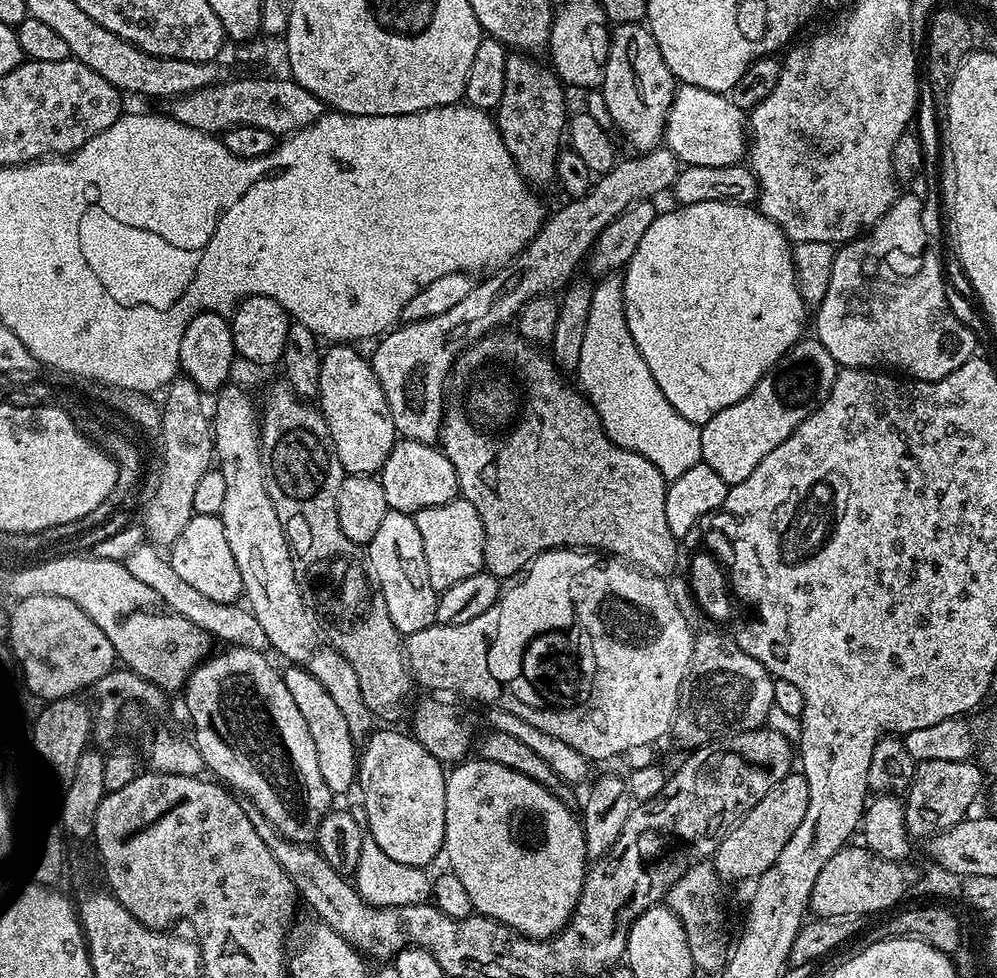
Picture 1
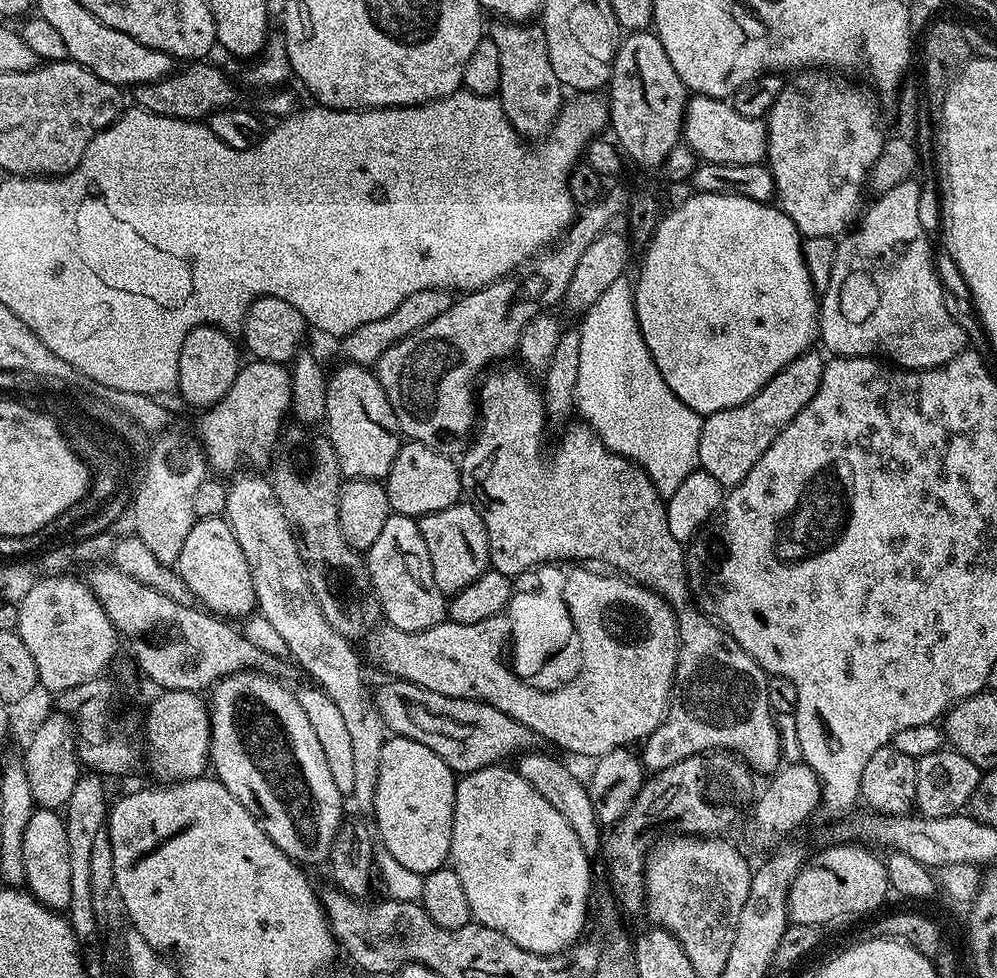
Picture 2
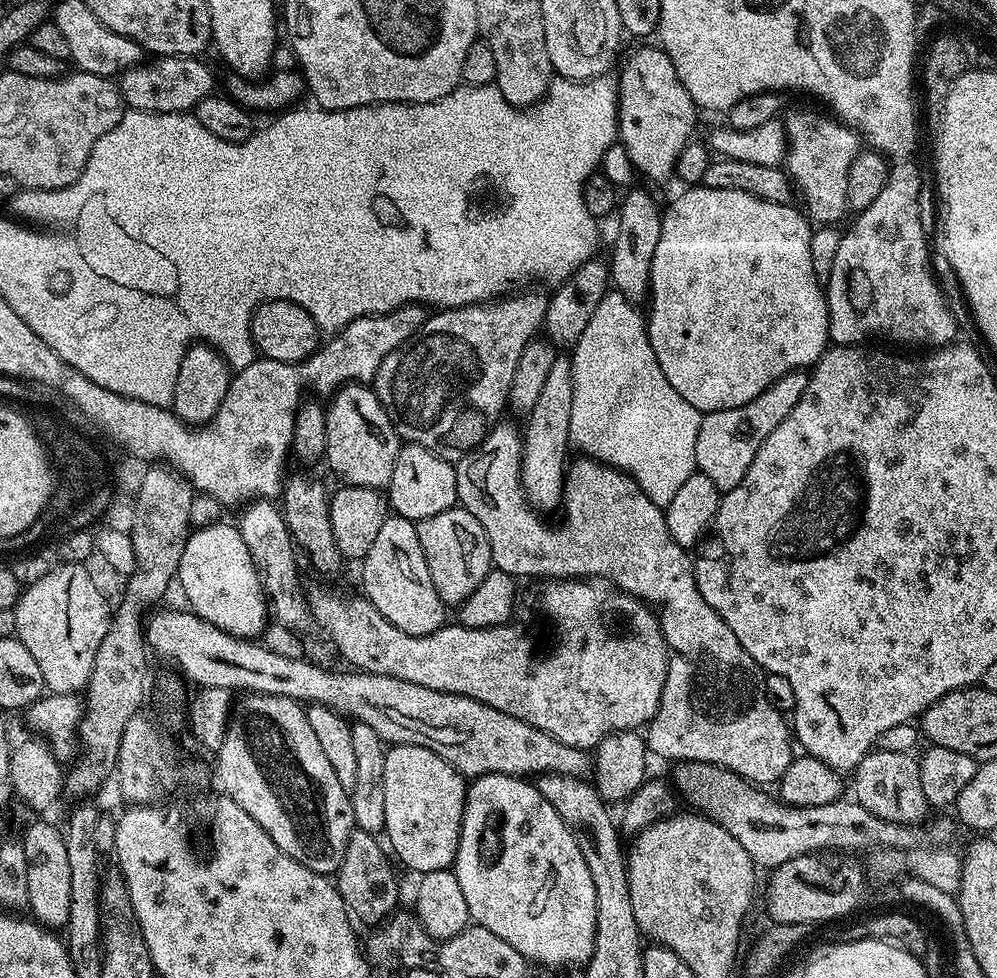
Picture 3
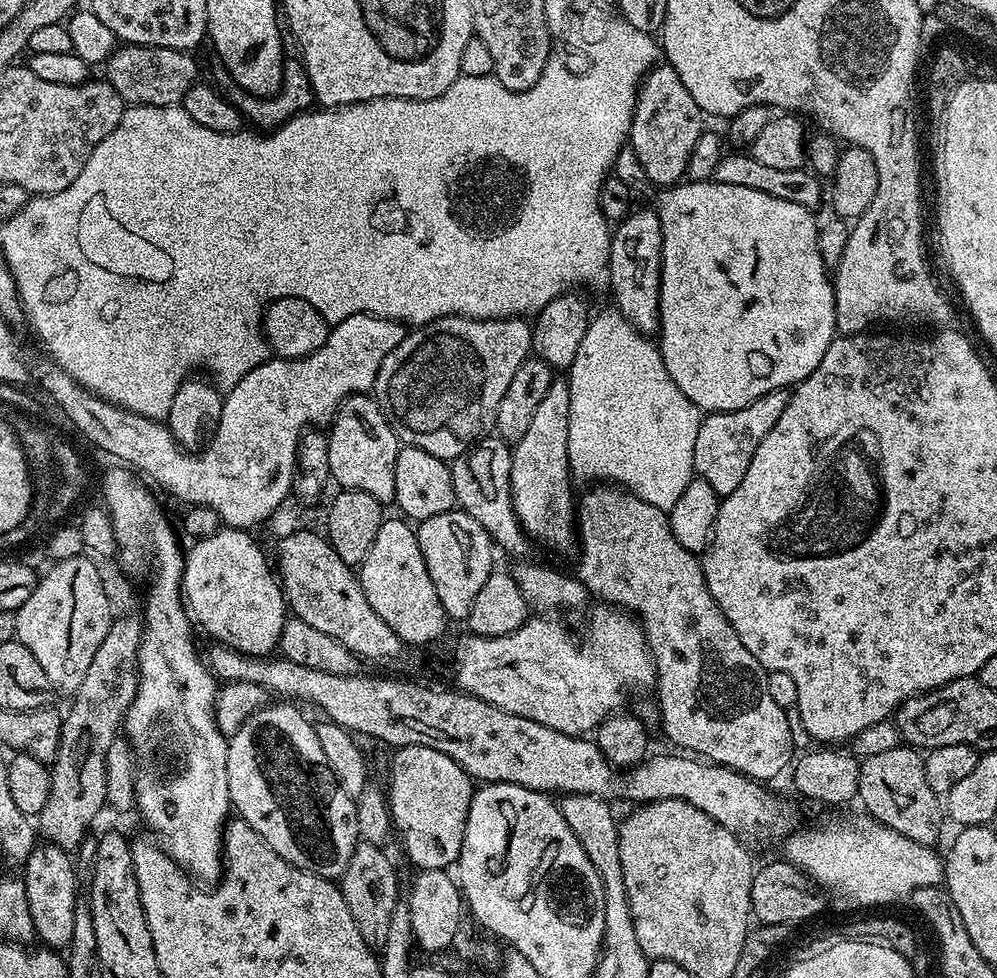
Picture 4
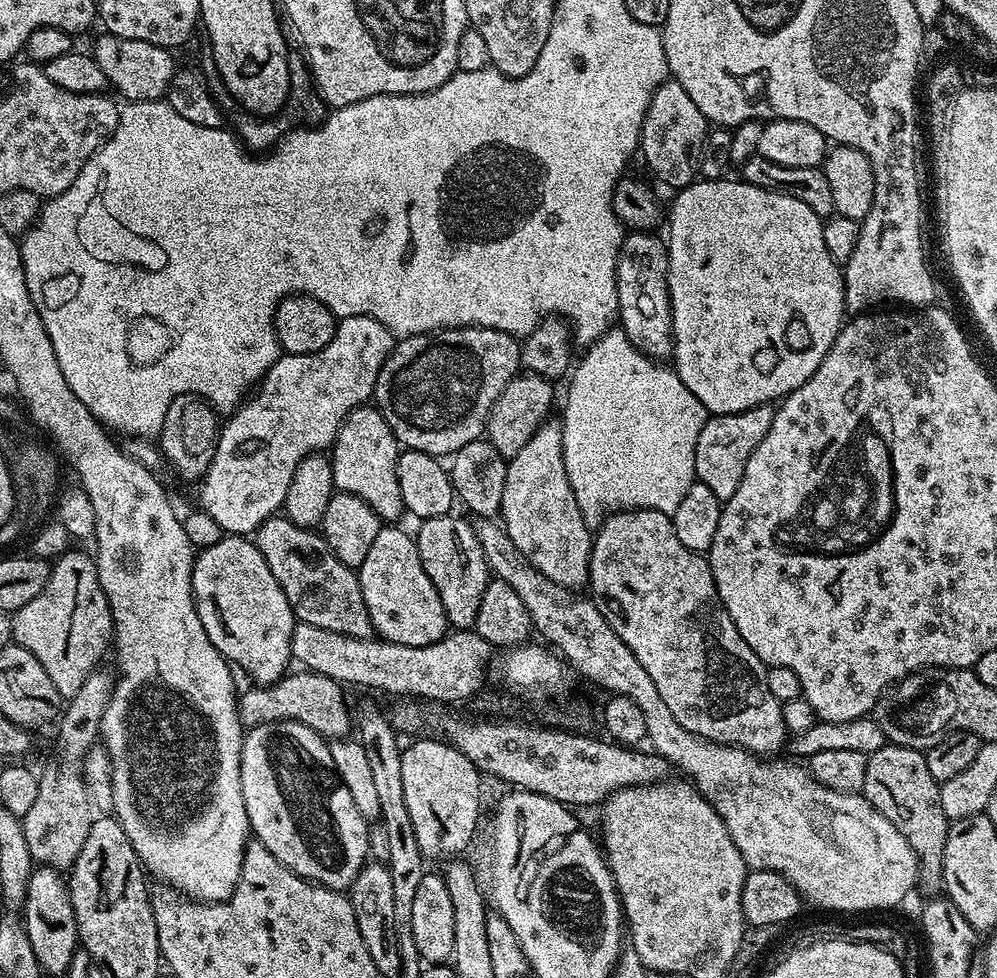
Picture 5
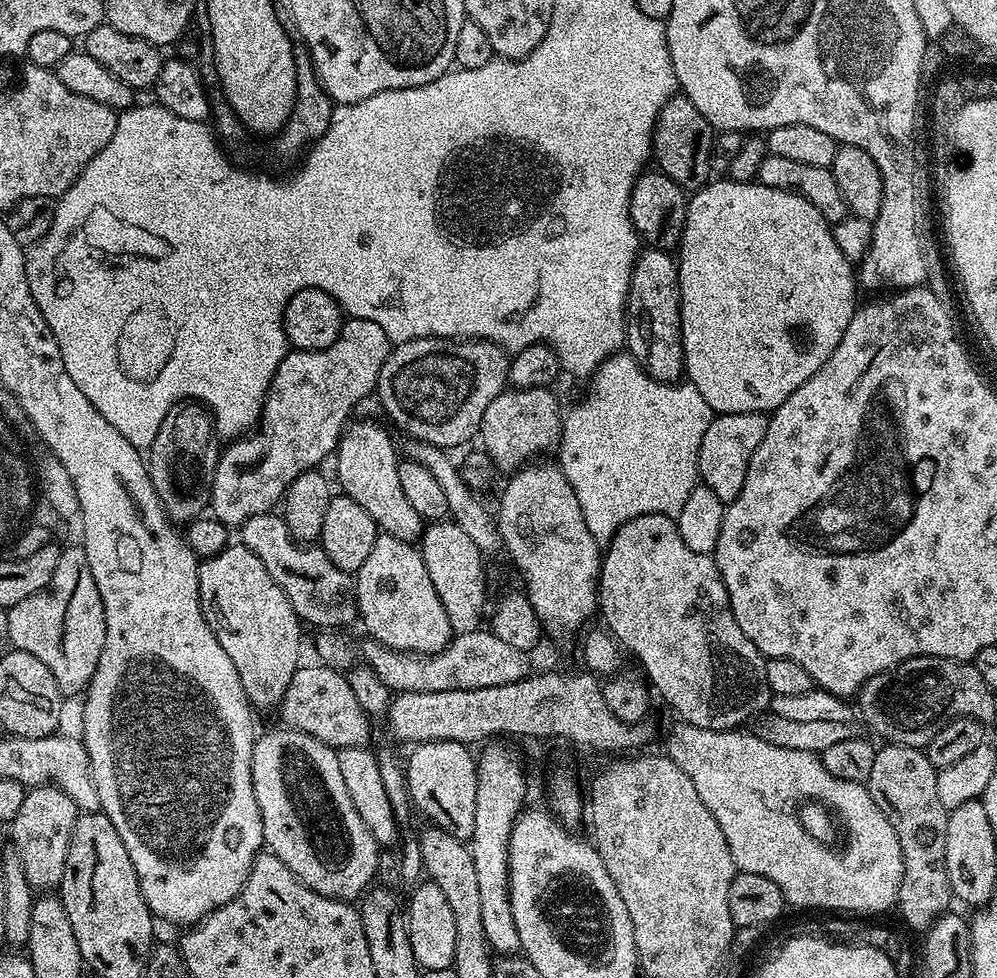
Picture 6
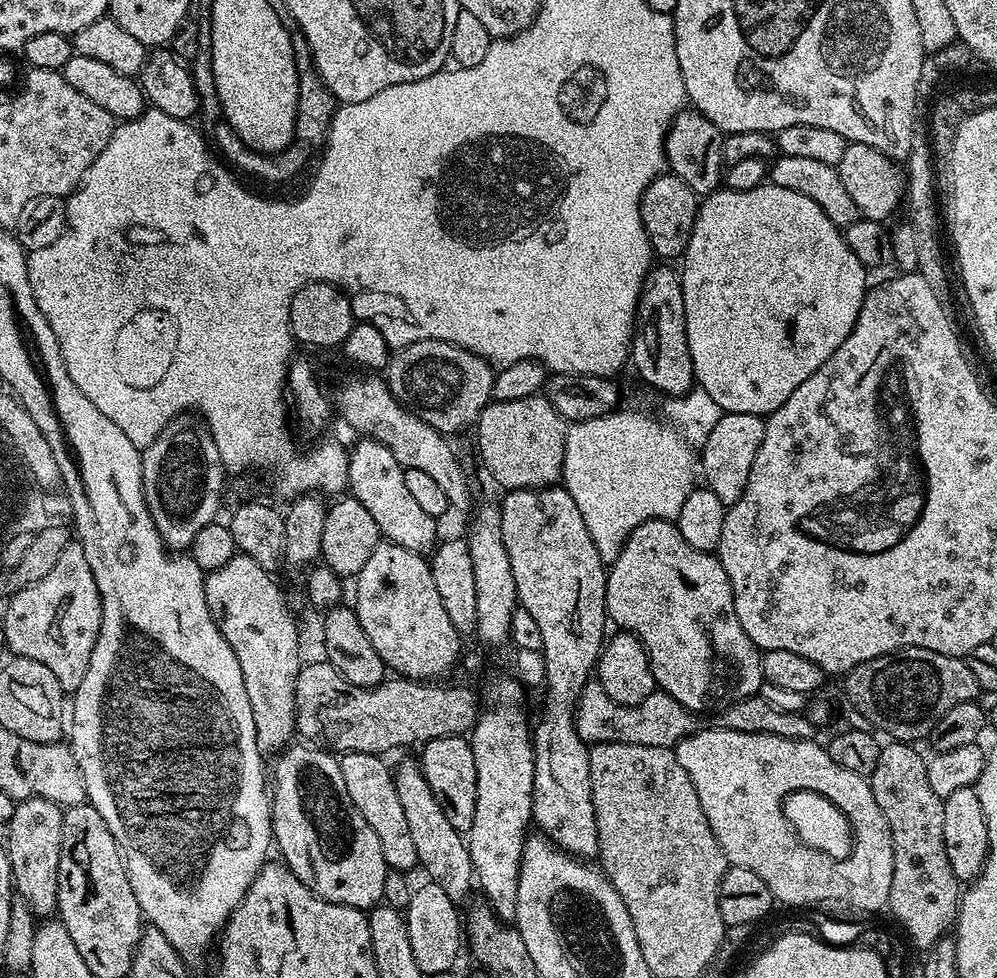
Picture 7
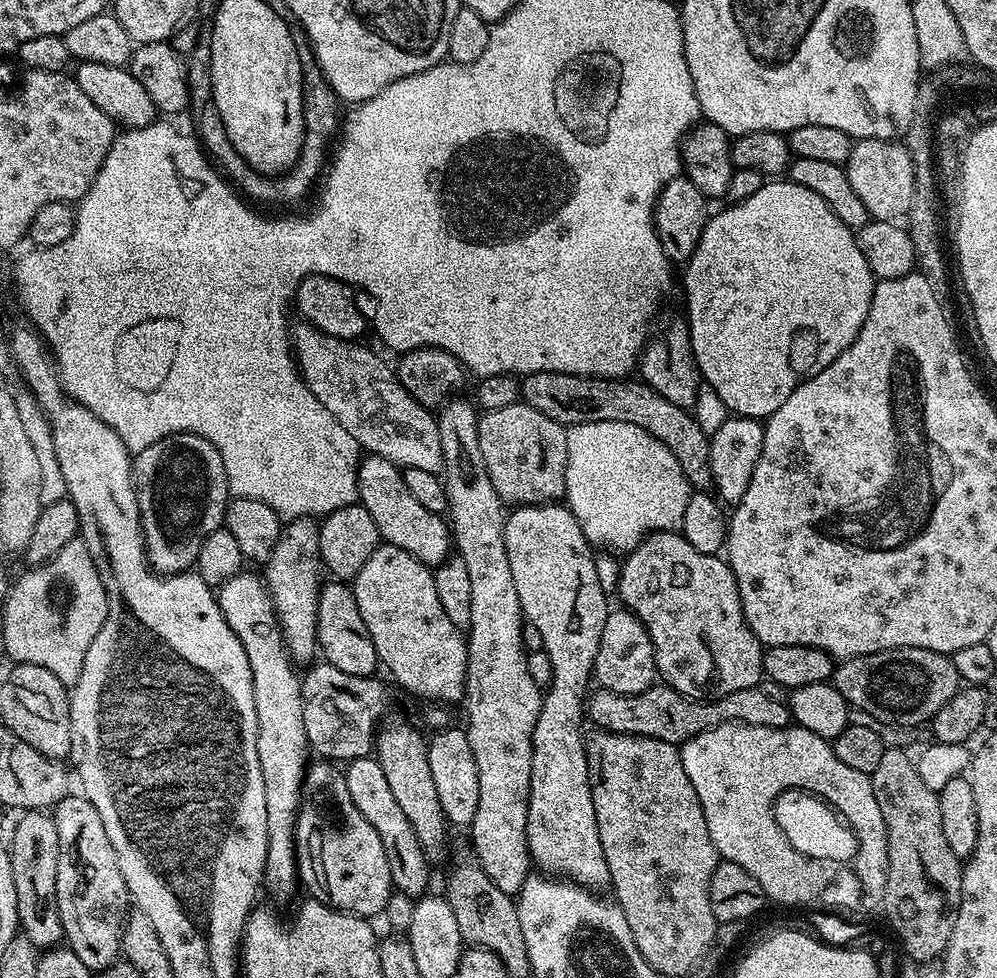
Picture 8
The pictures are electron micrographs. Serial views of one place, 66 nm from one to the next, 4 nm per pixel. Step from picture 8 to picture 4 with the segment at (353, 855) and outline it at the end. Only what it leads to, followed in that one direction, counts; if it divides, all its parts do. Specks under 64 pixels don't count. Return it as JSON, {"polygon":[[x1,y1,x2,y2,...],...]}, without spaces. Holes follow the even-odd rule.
{"polygon":[[292,702,269,703,246,718,237,732,230,736,226,774,232,808,240,811,237,812,239,819,245,820,272,847,274,854,295,868,316,876,339,878,344,875,356,845,361,843,356,801,353,793,337,782,334,770,330,770,313,721,308,721,295,706]]}

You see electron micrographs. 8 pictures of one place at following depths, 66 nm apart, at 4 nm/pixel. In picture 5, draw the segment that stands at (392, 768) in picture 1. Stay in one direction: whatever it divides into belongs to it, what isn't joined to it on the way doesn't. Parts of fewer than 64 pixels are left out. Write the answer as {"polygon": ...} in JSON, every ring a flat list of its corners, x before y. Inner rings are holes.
{"polygon":[[416,738,411,741,412,744,403,749,400,753,402,758,402,794,406,794,406,810,410,810,410,822,414,822,414,835,418,837,418,850,422,850,422,854,429,861,442,860,447,855,450,858,459,857,460,852,464,852,472,844,472,839,476,836,476,827,480,824,480,780,482,781,482,773,474,766,474,762,470,762,470,758,466,758,466,754,462,754,462,750,458,750,454,746,445,744,442,740,434,740,431,738]]}

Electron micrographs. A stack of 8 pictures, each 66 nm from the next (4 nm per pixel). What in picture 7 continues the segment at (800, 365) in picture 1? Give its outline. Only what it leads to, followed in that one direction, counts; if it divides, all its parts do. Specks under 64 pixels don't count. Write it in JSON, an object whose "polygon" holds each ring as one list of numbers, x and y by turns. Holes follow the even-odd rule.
{"polygon":[[726,412,718,418,718,426,710,430,704,447,698,452,698,468,704,471,703,483,726,506,731,506,742,498,746,482,750,478,750,466,754,466,754,454,762,446,765,417,754,414]]}

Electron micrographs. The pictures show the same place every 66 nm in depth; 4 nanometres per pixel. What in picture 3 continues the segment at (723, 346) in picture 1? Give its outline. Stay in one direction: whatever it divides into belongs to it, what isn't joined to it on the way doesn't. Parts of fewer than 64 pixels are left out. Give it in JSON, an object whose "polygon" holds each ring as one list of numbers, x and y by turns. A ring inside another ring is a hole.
{"polygon":[[688,186,684,193,669,208,663,209,664,221,660,227,658,246,654,250,652,269,650,270,650,303,646,308,646,323,650,346,654,346,654,358,658,358,658,366,662,366,662,374,670,381,670,386,701,412,726,410,734,406,742,406,762,390,766,390,778,378,791,372,808,370,820,359,820,355,829,347,828,335,828,297,821,281,814,274,814,262,810,262,810,238,814,228,807,215,799,207,792,208,791,203,779,204,769,200,754,198,754,194,746,194,742,190,714,190,703,186]]}

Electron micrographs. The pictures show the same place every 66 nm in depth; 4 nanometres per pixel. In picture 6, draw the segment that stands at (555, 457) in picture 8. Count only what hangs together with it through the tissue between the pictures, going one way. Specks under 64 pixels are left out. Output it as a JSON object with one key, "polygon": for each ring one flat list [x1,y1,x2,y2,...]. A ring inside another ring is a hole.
{"polygon":[[512,388,498,394,486,414,482,414,478,440,481,440,482,451,490,457,501,473,511,474,517,468,535,461,543,452,548,452,560,444,560,431,564,428,564,416,560,404,556,401,552,388,531,388,522,390]]}

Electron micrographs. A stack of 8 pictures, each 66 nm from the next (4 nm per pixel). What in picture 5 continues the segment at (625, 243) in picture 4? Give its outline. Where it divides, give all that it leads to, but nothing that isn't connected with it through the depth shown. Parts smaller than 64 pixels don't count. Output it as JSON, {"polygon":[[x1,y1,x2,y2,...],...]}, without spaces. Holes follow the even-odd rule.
{"polygon":[[655,231,634,232,625,235,620,256,616,260,616,297,618,298,618,327,630,342,651,360,664,362,672,355,672,303,668,289,668,246,656,237]]}

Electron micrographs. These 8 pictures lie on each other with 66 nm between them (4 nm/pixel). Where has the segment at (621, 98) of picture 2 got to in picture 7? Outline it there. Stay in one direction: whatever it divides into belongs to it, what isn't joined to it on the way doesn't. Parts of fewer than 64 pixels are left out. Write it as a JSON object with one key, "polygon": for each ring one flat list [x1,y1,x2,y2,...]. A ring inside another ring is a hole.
{"polygon":[[695,110,679,112,672,119,664,139,667,171,673,176,682,178,682,182,686,182,686,186,690,186,690,190,694,190,697,197,703,198,717,191,721,187,726,171,722,158,724,138,725,133,721,132,718,126,714,126,714,122,710,122,710,118,706,118,701,112]]}

